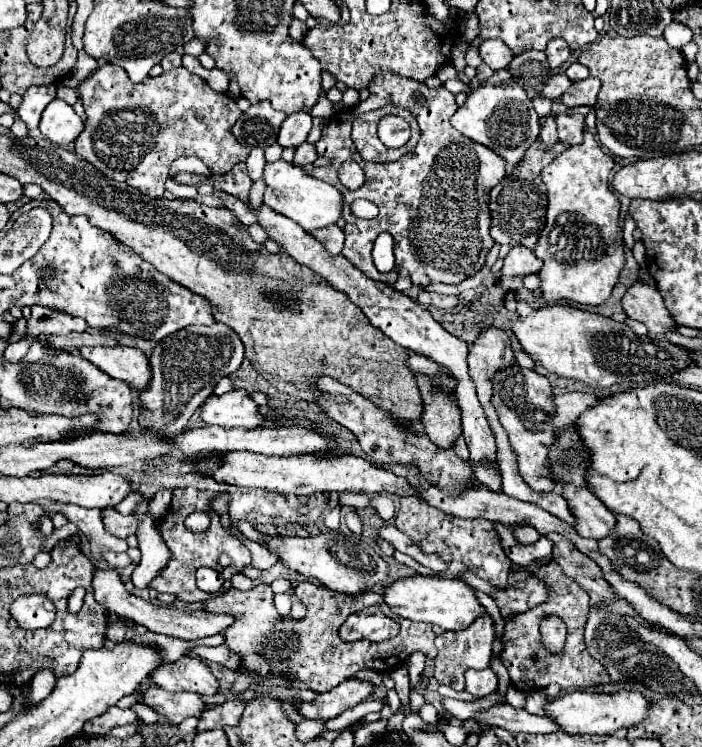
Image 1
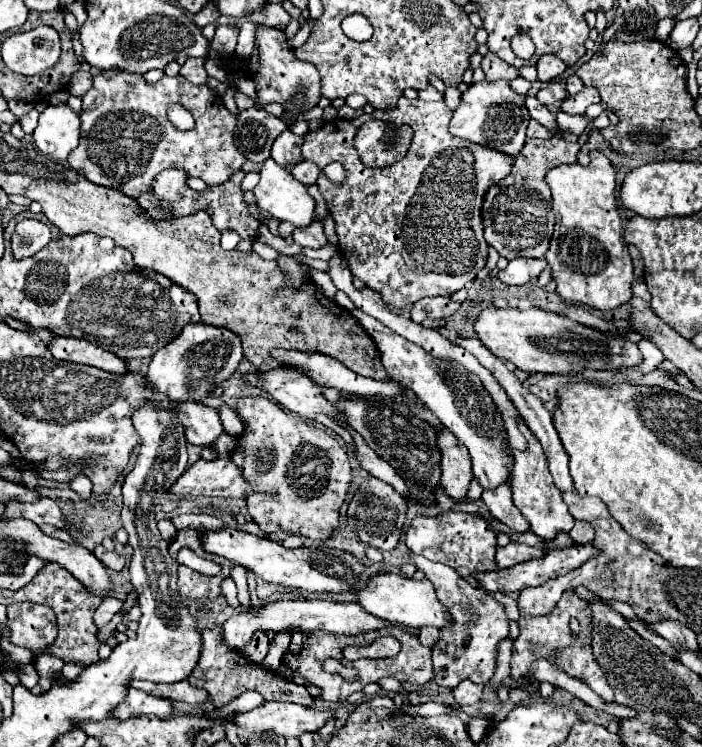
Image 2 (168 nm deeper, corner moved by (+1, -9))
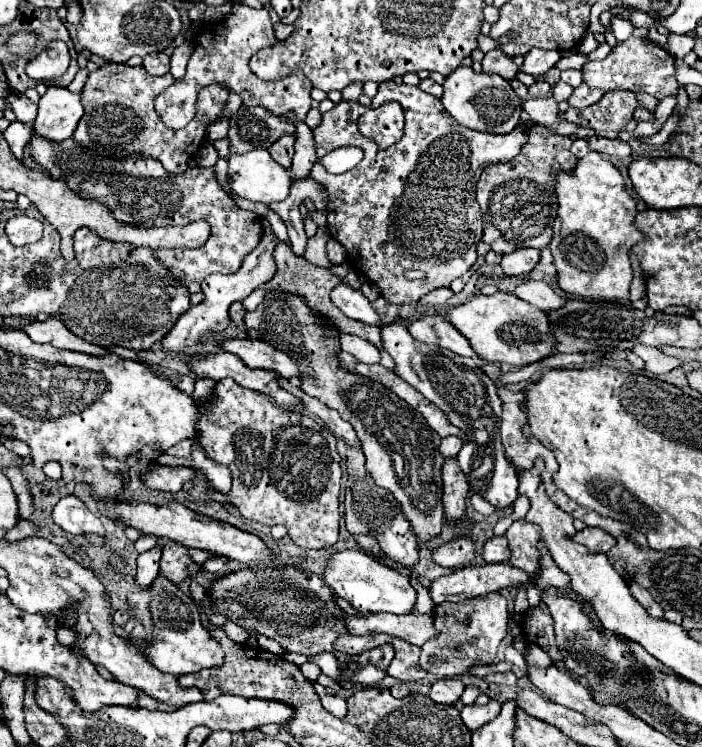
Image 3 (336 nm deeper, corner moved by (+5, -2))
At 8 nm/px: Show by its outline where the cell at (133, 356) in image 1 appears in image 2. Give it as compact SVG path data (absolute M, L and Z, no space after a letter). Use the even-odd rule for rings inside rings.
M54 337L48 343L48 349L56 359L62 359L62 361L92 365L92 367L98 367L98 369L104 369L104 371L116 373L116 375L126 373L126 363L120 357L116 357L110 351L104 351L102 347L92 345L90 341L86 343L84 339Z

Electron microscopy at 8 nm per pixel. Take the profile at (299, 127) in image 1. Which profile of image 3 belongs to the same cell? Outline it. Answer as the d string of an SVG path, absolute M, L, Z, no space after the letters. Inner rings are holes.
M286 134L286 136L278 138L268 150L278 164L282 164L284 168L290 168L292 154L294 154L294 134Z

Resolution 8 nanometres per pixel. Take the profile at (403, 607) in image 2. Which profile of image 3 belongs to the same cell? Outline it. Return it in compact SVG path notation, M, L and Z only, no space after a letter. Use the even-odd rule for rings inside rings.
M344 550L330 558L328 568L324 572L324 582L344 600L352 604L352 608L360 614L368 612L390 612L390 614L410 614L416 606L416 590L410 584L410 578L400 574L398 570L374 560L372 556L360 550Z

